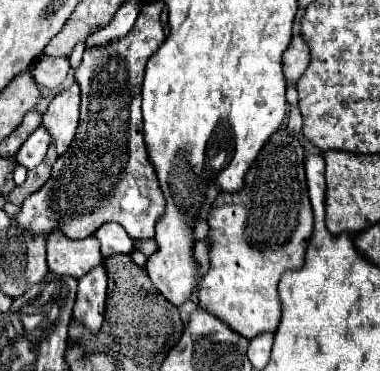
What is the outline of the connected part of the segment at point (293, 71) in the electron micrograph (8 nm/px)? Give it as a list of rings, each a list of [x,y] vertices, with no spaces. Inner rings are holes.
[[[295,36],[283,54],[283,72],[289,86],[295,86],[309,66],[309,48],[301,36]]]

